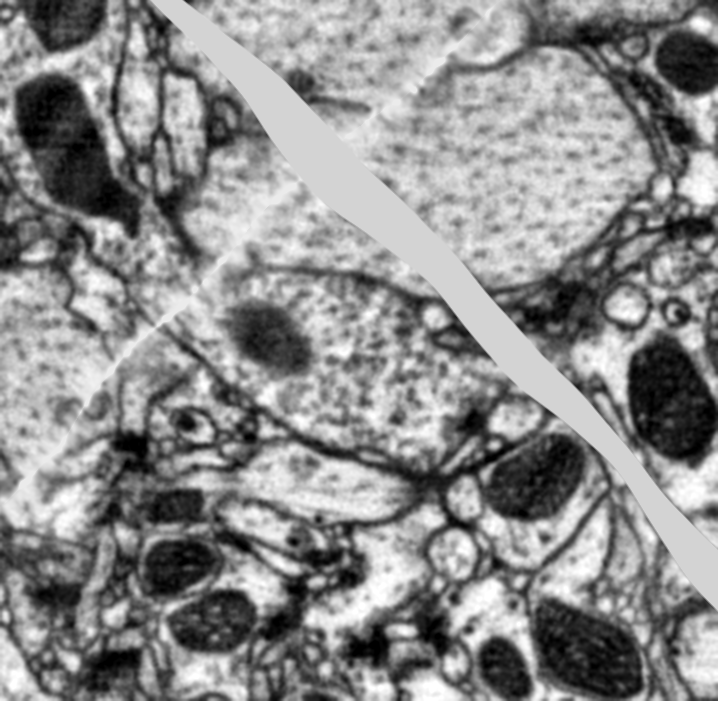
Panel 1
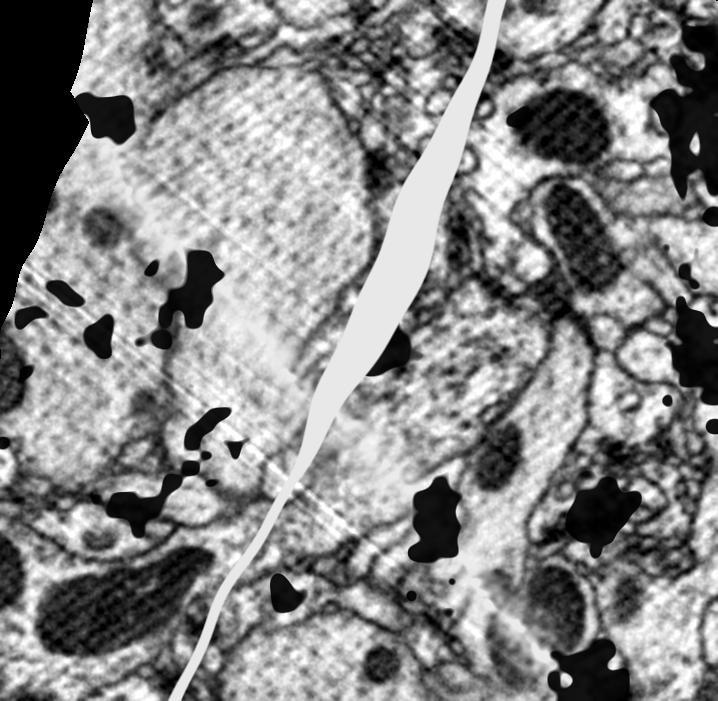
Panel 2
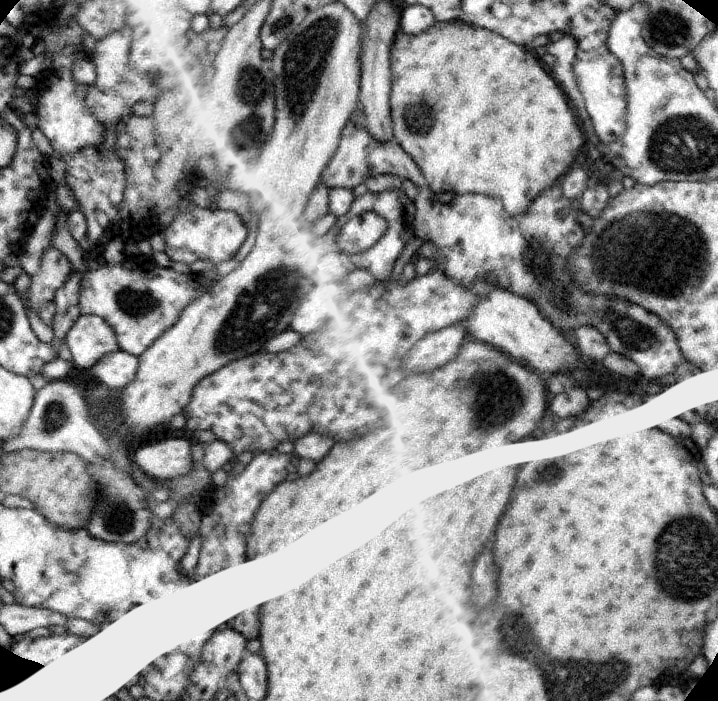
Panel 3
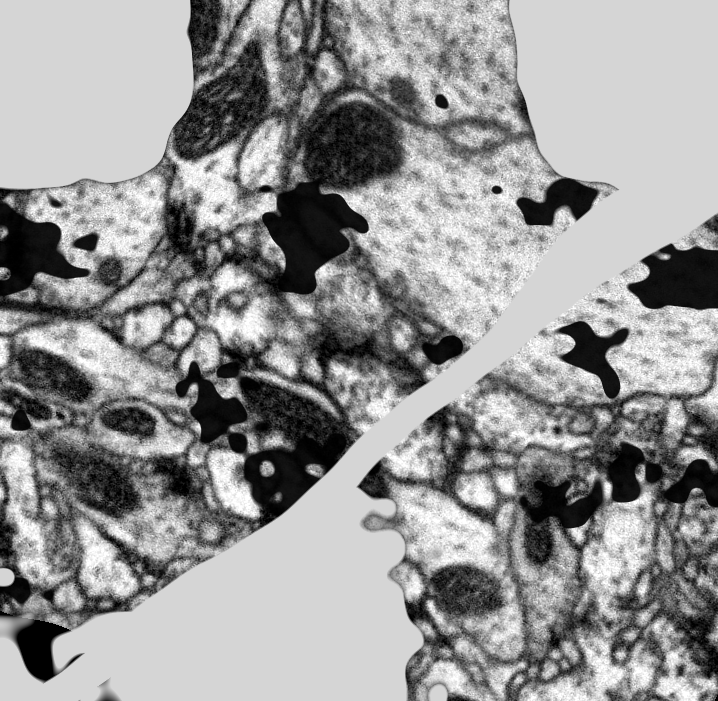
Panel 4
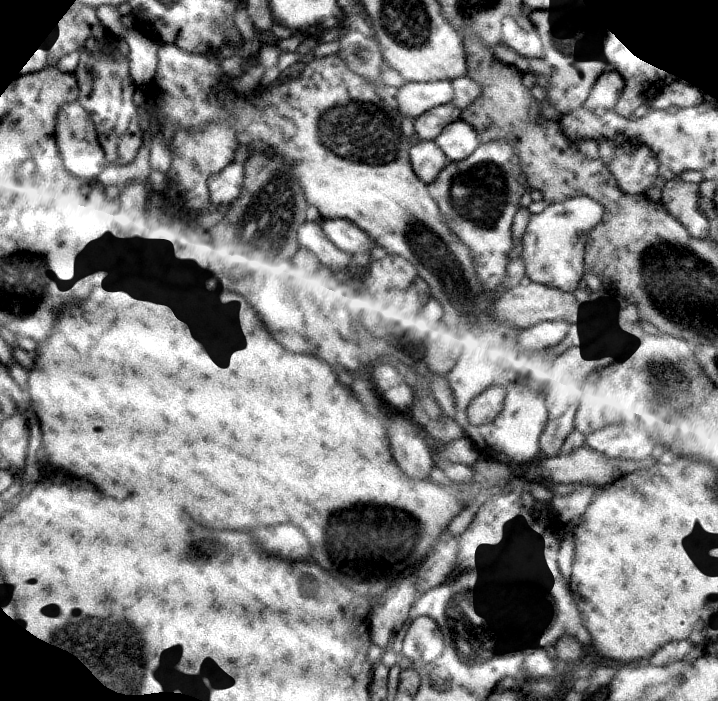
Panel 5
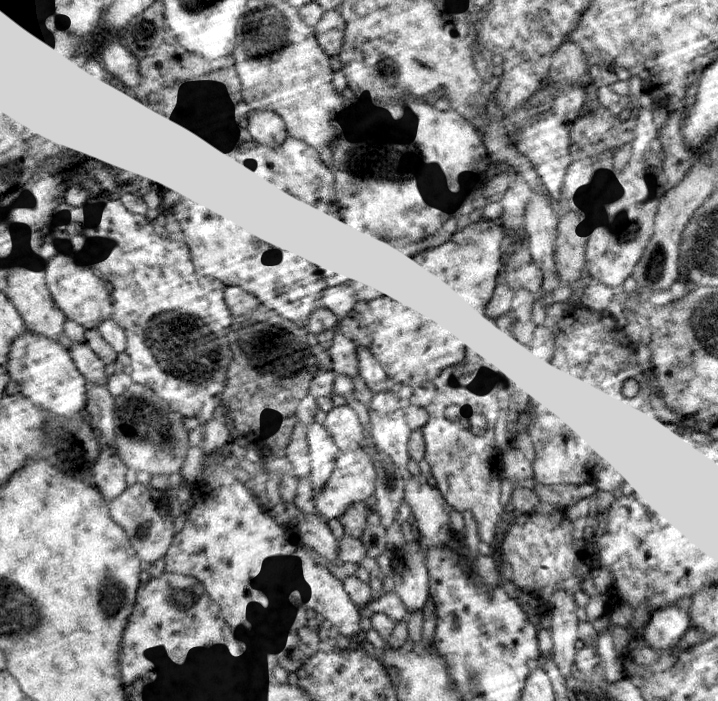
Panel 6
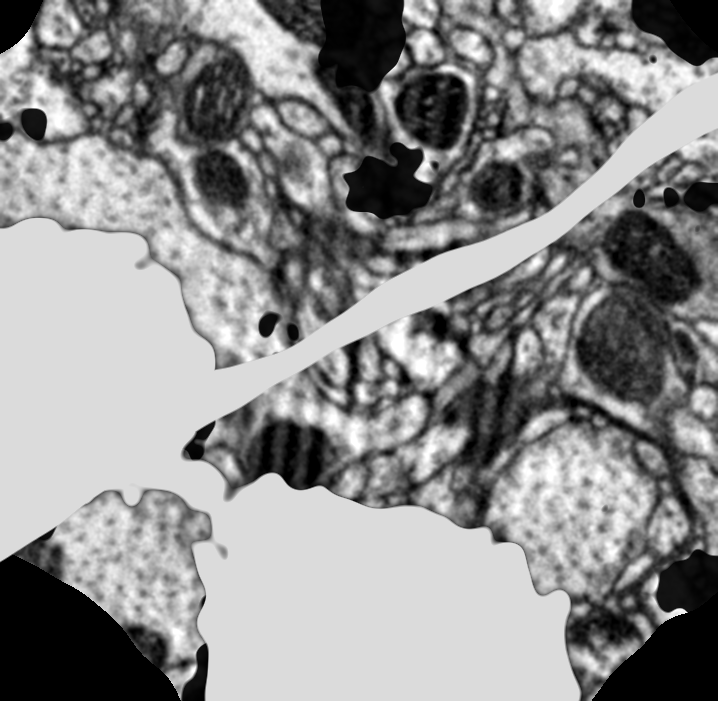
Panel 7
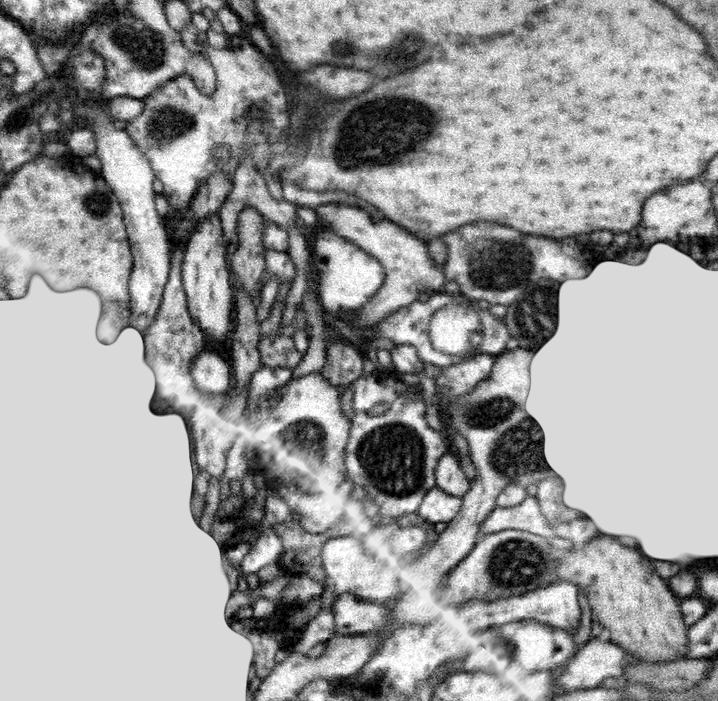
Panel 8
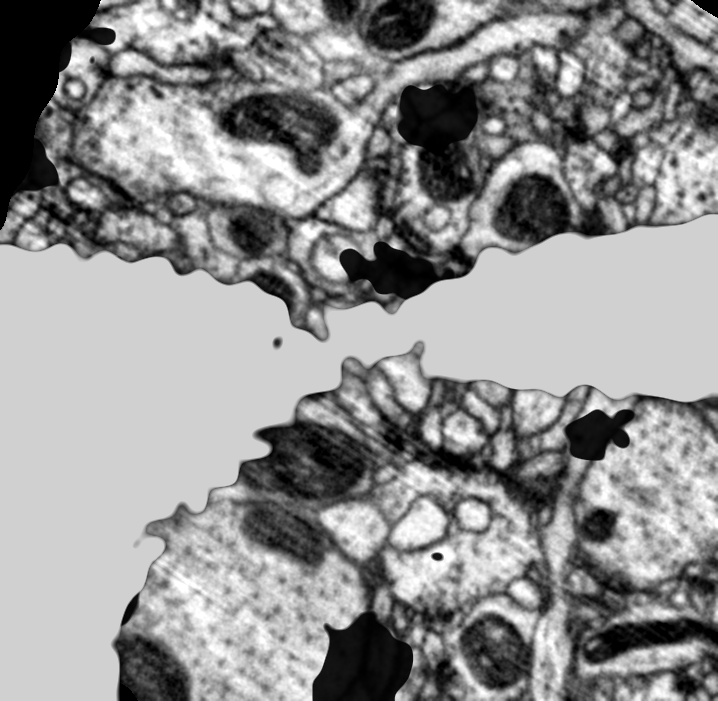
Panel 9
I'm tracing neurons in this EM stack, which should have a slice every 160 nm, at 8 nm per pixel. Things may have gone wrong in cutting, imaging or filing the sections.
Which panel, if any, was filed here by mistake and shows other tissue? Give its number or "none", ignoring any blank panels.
6

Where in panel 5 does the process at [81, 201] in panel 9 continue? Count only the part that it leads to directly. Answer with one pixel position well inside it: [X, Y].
[79, 143]

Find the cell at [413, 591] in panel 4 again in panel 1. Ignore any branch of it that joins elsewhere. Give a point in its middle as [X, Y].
[462, 496]

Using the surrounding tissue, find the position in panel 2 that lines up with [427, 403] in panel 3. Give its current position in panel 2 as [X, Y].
[278, 403]

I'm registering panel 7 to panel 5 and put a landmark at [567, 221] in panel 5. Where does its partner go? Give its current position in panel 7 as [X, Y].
[525, 150]

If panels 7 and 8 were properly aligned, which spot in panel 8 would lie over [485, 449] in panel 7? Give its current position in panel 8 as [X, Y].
[168, 259]

